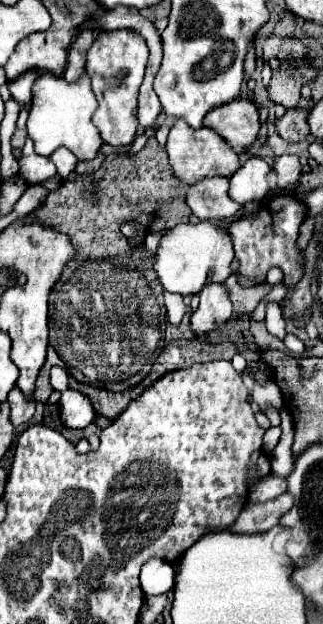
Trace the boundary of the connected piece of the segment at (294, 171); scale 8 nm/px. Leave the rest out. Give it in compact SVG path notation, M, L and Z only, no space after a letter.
M281 155L281 157L277 157L273 169L277 173L277 185L281 189L287 189L287 187L295 185L295 181L301 175L301 163L299 163L297 155Z

